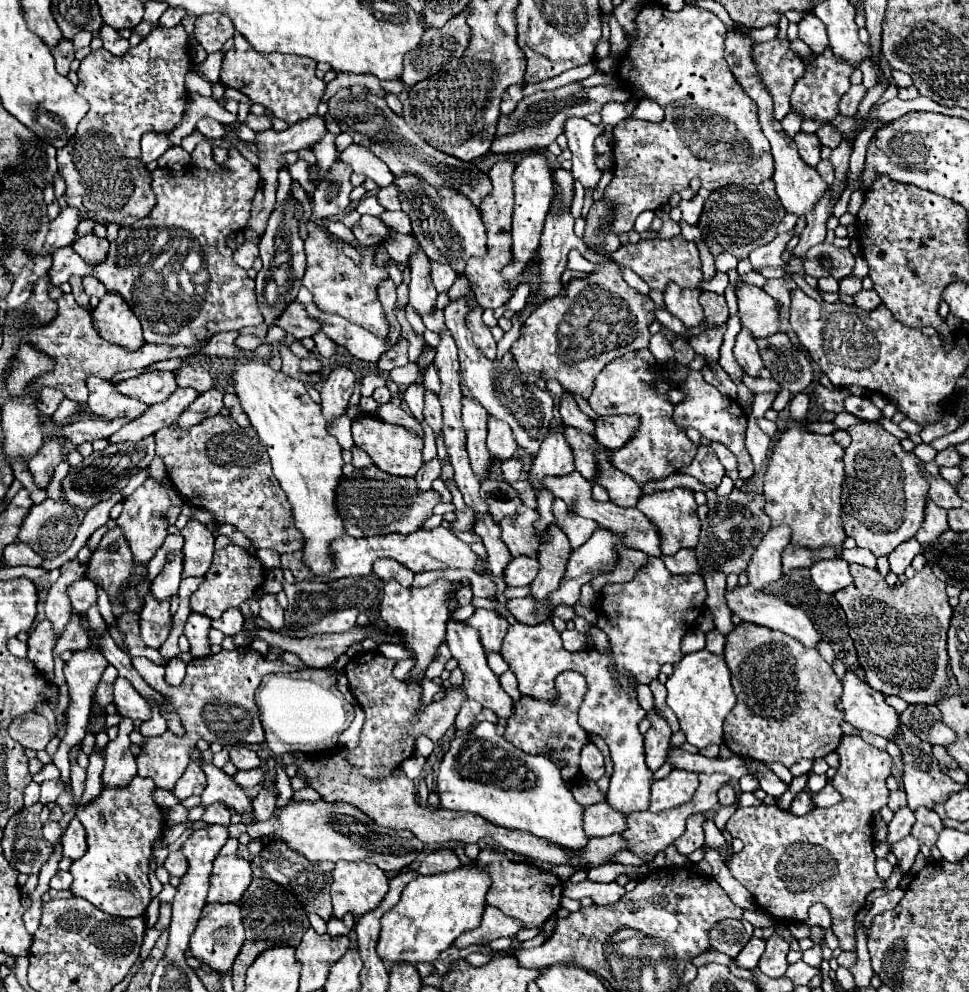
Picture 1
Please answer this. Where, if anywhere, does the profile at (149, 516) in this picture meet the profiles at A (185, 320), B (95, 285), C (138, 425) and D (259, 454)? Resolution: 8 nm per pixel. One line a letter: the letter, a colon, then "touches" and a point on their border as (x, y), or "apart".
A: apart
B: apart
C: apart
D: touches (178, 492)

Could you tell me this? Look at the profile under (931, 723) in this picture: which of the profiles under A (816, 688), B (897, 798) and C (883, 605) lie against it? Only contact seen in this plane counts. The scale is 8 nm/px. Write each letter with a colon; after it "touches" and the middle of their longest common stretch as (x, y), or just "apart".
A: apart
B: apart
C: touches (923, 703)

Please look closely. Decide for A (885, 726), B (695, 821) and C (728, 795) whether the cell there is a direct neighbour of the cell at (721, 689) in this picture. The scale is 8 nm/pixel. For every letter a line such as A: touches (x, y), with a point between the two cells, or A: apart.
A: apart
B: apart
C: apart

